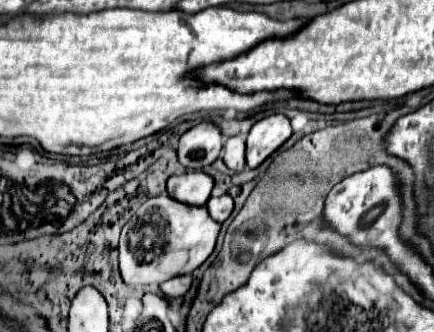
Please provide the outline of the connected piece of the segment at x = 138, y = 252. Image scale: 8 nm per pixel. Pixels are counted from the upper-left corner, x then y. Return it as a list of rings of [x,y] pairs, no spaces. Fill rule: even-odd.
[[[160,195],[160,197],[150,199],[148,203],[144,203],[144,205],[140,207],[140,211],[134,215],[134,219],[124,225],[122,235],[120,235],[120,247],[118,247],[118,249],[120,249],[120,273],[122,273],[124,283],[126,283],[126,285],[160,285],[160,283],[164,283],[164,281],[168,281],[168,279],[172,279],[172,277],[192,273],[192,271],[198,269],[198,267],[210,257],[210,253],[214,251],[218,233],[220,233],[220,225],[210,217],[210,213],[208,213],[206,207],[190,207],[190,205],[180,203],[180,201],[176,201],[176,199],[168,197],[168,195]],[[146,215],[150,215],[150,217],[154,217],[154,215],[166,217],[166,231],[164,231],[166,243],[164,243],[164,247],[158,249],[158,251],[152,249],[152,253],[150,253],[150,249],[146,249],[144,243],[142,243],[144,237],[146,237],[146,235],[144,235],[146,223],[144,223],[142,227],[138,227],[138,217],[146,217]]]

